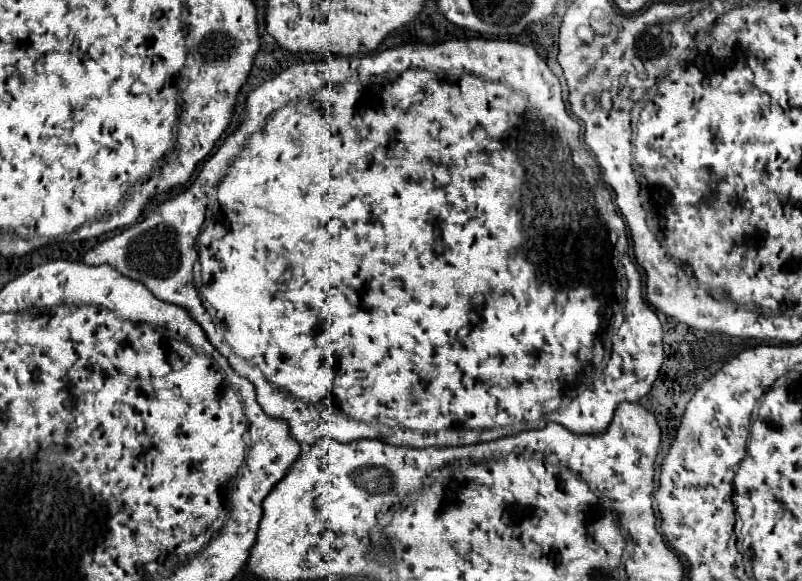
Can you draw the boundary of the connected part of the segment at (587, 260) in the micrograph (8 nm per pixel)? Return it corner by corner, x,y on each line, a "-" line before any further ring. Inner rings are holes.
470,38
470,39
469,39
469,40
448,40
448,41
446,41
446,42
443,42
443,43
441,43
441,44
437,44
437,45
435,45
435,46
433,46
433,45
430,45
430,44
414,44
414,43
411,43
411,42
410,42
410,43
404,43
404,44
402,44
402,45
400,45
400,46
397,46
397,47
393,47
393,48
388,48
388,49
386,49
386,50
384,50
384,51
382,51
382,52
378,52
378,53
374,53
374,54
373,54
373,53
371,53
371,54
366,54
366,55
358,55
358,56
357,56
357,55
356,55
356,56
352,56
352,57
349,57
349,58
348,58
348,57
343,57
343,56
342,56
342,57
341,57
341,56
336,56
336,57
334,57
334,58
327,58
327,59
326,59
326,58
325,58
325,59
322,59
322,62
300,62
300,64
294,64
294,66
290,66
290,68
288,68
288,70
284,70
284,72
280,72
280,74
278,74
278,76
276,76
276,78
272,78
272,80
270,80
270,82
272,82
272,84
262,84
262,85
260,85
260,86
258,86
258,88
256,88
256,90
252,90
252,92
250,92
250,94
248,94
248,98
246,98
246,104
244,104
244,114
242,114
242,118
240,118
240,124
238,124
238,128
236,128
236,130
234,130
234,132
232,132
232,134
230,134
230,136
228,136
228,138
226,138
226,140
224,140
224,144
222,144
222,146
220,146
220,148
218,148
218,151
217,151
217,152
216,152
216,153
215,153
215,154
212,154
212,156
211,156
211,157
210,157
210,158
209,158
209,159
208,159
208,160
207,160
207,161
206,161
206,162
204,162
204,166
202,166
202,172
200,172
200,174
198,174
198,176
196,176
196,180
194,180
194,182
192,182
192,184
190,184
190,186
188,186
188,188
186,188
186,190
184,190
184,192
180,192
180,194
176,194
176,196
172,196
172,198
168,198
168,200
164,200
164,202
160,202
160,204
158,204
158,206
156,206
156,208
154,208
154,212
150,212
150,214
148,214
148,216
146,216
146,218
144,218
144,220
142,220
142,222
138,222
138,224
134,224
134,226
130,226
130,228
126,228
126,230
124,230
124,232
120,232
120,234
116,234
116,236
114,236
114,238
110,238
110,240
104,240
104,242
102,242
102,244
98,244
98,246
96,246
96,248
92,248
92,250
90,250
90,252
88,252
88,254
86,254
86,256
84,256
84,262
86,262
86,264
92,264
92,266
98,266
98,264
112,264
112,266
114,266
114,268
116,268
116,270
118,270
118,272
120,272
120,274
124,274
124,276
128,276
128,278
132,278
132,280
138,280
138,282
142,282
142,284
144,284
144,286
146,286
146,288
148,288
148,290
150,290
150,292
152,292
152,294
154,294
154,296
156,296
156,298
160,298
160,300
164,300
164,302
170,302
170,304
178,304
178,306
182,306
182,308
186,308
186,310
188,310
188,312
190,312
190,314
192,314
192,318
194,318
194,320
196,320
196,322
198,322
198,324
200,324
200,326
202,326
202,328
204,328
204,332
206,332
206,336
208,336
208,340
210,340
210,342
212,342
212,344
214,344
214,346
216,346
216,350
218,350
218,352
220,352
220,354
222,354
222,356
226,356
226,358
228,358
228,362
230,362
230,366
232,366
232,368
234,368
234,370
236,370
236,372
238,372
238,374
242,374
242,376
246,376
246,378
248,378
248,380
250,380
250,382
252,382
252,384
254,384
254,388
256,388
256,394
258,394
258,404
260,404
260,406
262,406
262,408
264,408
264,410
266,410
266,414
270,414
270,416
274,416
274,418
284,418
284,420
286,420
286,422
288,422
288,426
290,426
290,434
292,434
292,436
294,436
294,438
296,438
296,440
298,440
298,442
308,442
308,444
312,444
312,442
314,442
314,440
316,440
316,438
320,438
320,436
326,436
326,438
334,438
334,440
338,440
338,442
352,442
352,440
358,440
358,438
378,438
378,440
384,440
384,442
388,442
388,444
396,444
396,446
414,446
414,448
424,448
424,446
460,446
460,444
476,444
476,442
488,442
488,440
496,440
496,438
502,438
502,436
510,436
510,434
518,434
518,432
522,432
522,430
532,430
532,428
542,428
542,426
544,426
544,424
546,424
546,422
558,422
558,424
562,424
562,426
564,426
564,428
568,428
568,430
572,430
572,432
576,432
576,434
596,434
596,432
604,432
604,430
606,430
606,426
608,426
608,424
610,424
610,420
612,420
612,416
614,416
614,410
616,410
616,406
618,406
618,402
622,402
622,400
628,400
628,402
636,402
636,400
640,400
640,398
642,398
642,396
644,396
644,394
648,394
648,390
650,390
650,388
652,388
652,382
654,382
654,380
656,380
656,376
658,376
658,370
660,370
660,366
662,366
662,360
664,360
664,348
662,348
662,324
660,324
660,320
658,320
658,316
656,316
656,312
654,312
654,310
652,310
652,306
650,306
650,304
648,304
648,302
646,302
646,300
644,300
644,296
642,296
642,276
640,276
640,272
638,272
638,268
636,268
636,266
634,266
634,264
632,264
632,262
630,262
630,260
628,260
628,234
626,234
626,224
624,224
624,220
622,220
622,218
620,218
620,216
618,216
618,214
616,214
616,208
614,208
614,202
612,202
612,194
610,194
610,190
608,190
608,186
606,186
606,184
604,184
604,182
602,182
602,178
600,178
600,168
598,168
598,164
596,164
596,160
594,160
594,154
592,154
592,152
590,152
590,150
588,150
588,146
584,146
584,142
582,142
582,138
580,138
580,124
578,124
578,122
576,122
576,120
574,120
574,118
572,118
572,116
570,116
570,114
568,114
568,110
566,110
566,106
564,106
564,102
562,102
562,94
560,94
560,82
558,82
558,78
556,78
556,76
554,76
554,74
552,74
552,70
550,70
550,68
548,68
548,66
546,66
546,64
544,64
544,60
542,60
542,58
540,58
540,56
538,56
538,52
536,52
536,50
534,50
534,48
532,48
532,46
526,46
526,44
518,44
518,42
508,42
508,40
491,40
491,39
484,39
484,38
-
318,68
336,68
336,72
332,72
332,74
330,74
330,76
328,76
328,74
320,74
320,70
318,70
-
314,80
316,80
316,82
320,82
320,84
328,84
328,86
322,86
322,88
312,88
312,82
314,82
-
286,84
292,84
292,86
294,86
294,88
292,88
292,90
290,90
290,92
288,92
288,88
286,88
-
210,202
212,202
212,203
218,203
218,204
216,204
216,206
218,206
218,212
212,212
212,210
210,210
210,217
209,217
209,216
208,216
208,215
207,215
207,214
208,214
208,213
207,213
207,209
208,209
208,206
209,206
209,205
210,205
-
211,218
212,218
212,220
210,220
210,221
208,221
208,222
207,222
207,224
206,224
206,225
205,225
205,228
204,228
204,230
203,230
203,232
202,232
202,233
201,233
201,232
200,232
200,226
202,226
202,224
204,224
204,221
207,221
207,220
209,220
209,219
211,219
-
196,260
199,260
199,262
200,262
200,264
201,264
201,269
202,269
202,286
201,286
201,287
202,287
202,288
200,288
200,294
199,294
199,288
196,288
196,286
194,286
194,274
192,274
192,266
194,266
194,262
196,262
-
204,294
220,294
220,306
218,306
218,300
214,300
214,296
210,296
210,300
208,300
208,302
206,302
206,308
208,308
208,310
212,310
212,314
214,314
214,318
212,318
212,314
208,314
208,310
204,310
204,304
202,304
202,302
200,302
200,296
202,296
202,298
204,298
-
622,298
624,298
624,310
622,310
622,318
624,318
624,320
622,320
622,324
620,324
620,326
618,326
618,328
616,328
616,330
614,330
614,334
612,334
612,338
610,338
610,344
612,344
612,346
610,346
610,360
608,360
608,364
606,364
606,366
604,366
604,370
602,370
602,364
600,364
600,362
602,362
602,360
604,360
604,354
606,354
606,352
604,352
604,350
602,350
602,332
606,332
606,330
608,330
608,326
610,326
610,320
612,320
612,322
614,322
614,318
616,318
616,312
618,312
618,310
620,310
620,308
622,308
-
324,398
330,398
330,400
332,400
332,404
334,404
334,406
336,406
336,408
338,408
338,410
328,410
328,408
326,408
326,406
314,406
314,404
320,404
320,402
322,402
322,400
324,400

